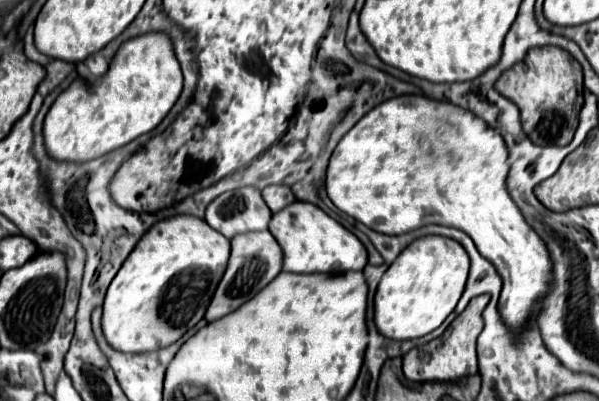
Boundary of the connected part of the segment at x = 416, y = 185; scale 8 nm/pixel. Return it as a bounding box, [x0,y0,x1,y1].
[325,95,551,329]

